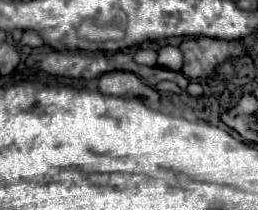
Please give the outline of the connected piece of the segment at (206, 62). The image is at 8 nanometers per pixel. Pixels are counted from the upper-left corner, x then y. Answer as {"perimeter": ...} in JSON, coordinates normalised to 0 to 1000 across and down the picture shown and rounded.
{"perimeter":[[[767,176],[705,195],[698,233],[713,252],[705,348],[736,376],[783,376],[814,357],[837,329],[837,310],[876,290],[891,262],[922,262],[938,243],[938,214],[930,195]]]}

